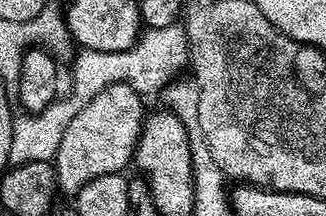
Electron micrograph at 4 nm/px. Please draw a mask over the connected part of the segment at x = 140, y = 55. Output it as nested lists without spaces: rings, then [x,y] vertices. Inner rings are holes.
[[[181,24],[154,30],[146,29],[135,45],[123,52],[95,52],[82,49],[74,55],[73,60],[73,84],[69,95],[65,96],[68,102],[81,102],[86,106],[95,96],[99,96],[99,92],[103,92],[103,88],[116,82],[126,82],[142,96],[153,93],[156,95],[182,73],[180,70],[184,66],[186,69],[190,65],[189,41],[184,25]],[[83,88],[87,100],[83,100]]]

